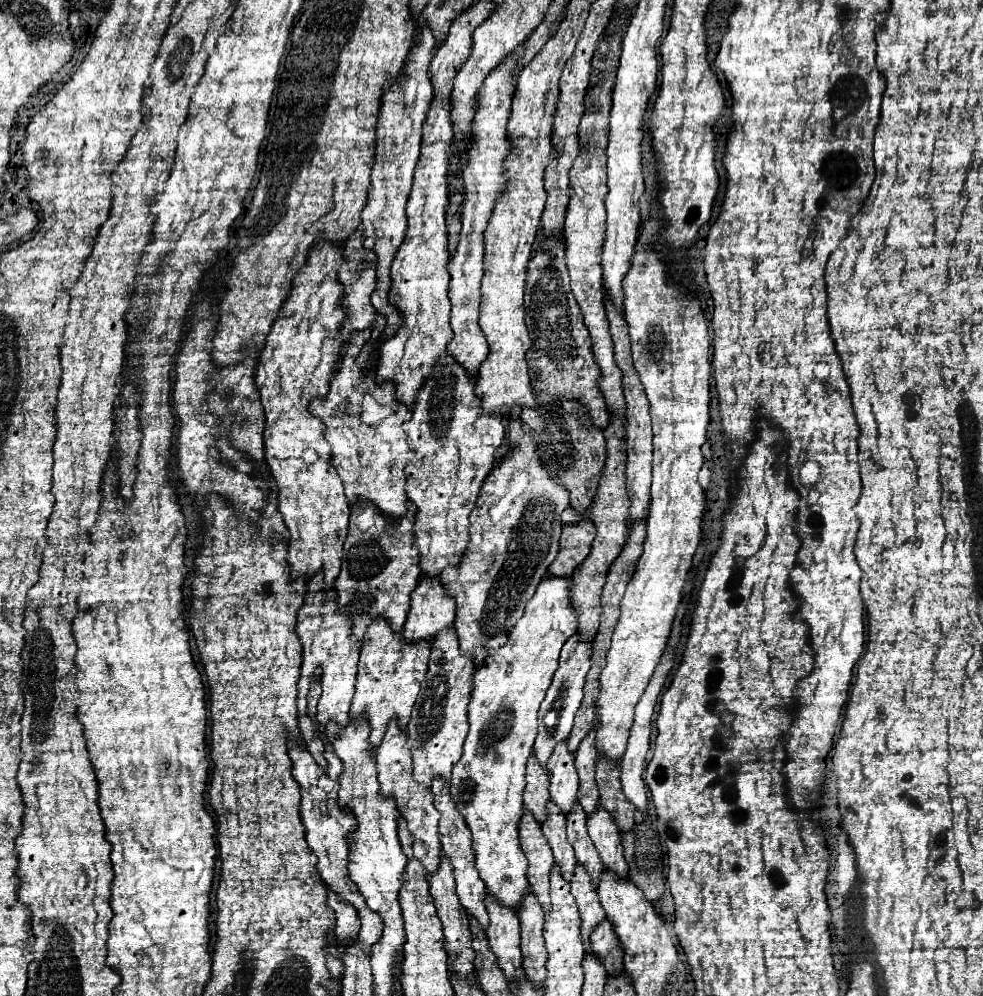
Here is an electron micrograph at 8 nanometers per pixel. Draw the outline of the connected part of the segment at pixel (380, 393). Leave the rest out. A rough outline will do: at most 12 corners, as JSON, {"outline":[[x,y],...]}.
{"outline":[[352,333],[328,395],[326,425],[350,505],[364,497],[400,519],[414,415],[354,359]]}

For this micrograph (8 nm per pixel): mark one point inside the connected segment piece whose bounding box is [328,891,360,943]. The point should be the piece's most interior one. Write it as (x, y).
(347, 923)

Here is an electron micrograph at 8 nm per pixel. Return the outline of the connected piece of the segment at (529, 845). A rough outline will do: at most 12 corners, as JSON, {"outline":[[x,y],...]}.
{"outline":[[528,809],[520,845],[528,857],[528,883],[548,913],[548,875],[554,855]]}

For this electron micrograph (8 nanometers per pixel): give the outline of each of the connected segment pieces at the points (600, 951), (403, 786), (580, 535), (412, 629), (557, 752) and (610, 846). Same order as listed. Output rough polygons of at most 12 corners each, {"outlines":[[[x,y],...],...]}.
{"outlines":[[[608,919],[592,929],[590,947],[608,975],[622,969],[624,949]],[[396,719],[376,749],[380,789],[396,799],[428,873],[440,863],[438,811],[414,781]],[[590,519],[564,525],[560,553],[548,573],[572,575],[586,559],[596,527]],[[420,577],[404,623],[408,641],[454,623],[440,577]],[[568,739],[548,759],[550,799],[572,811],[578,773]],[[598,803],[588,833],[604,867],[628,873],[614,817]]]}

